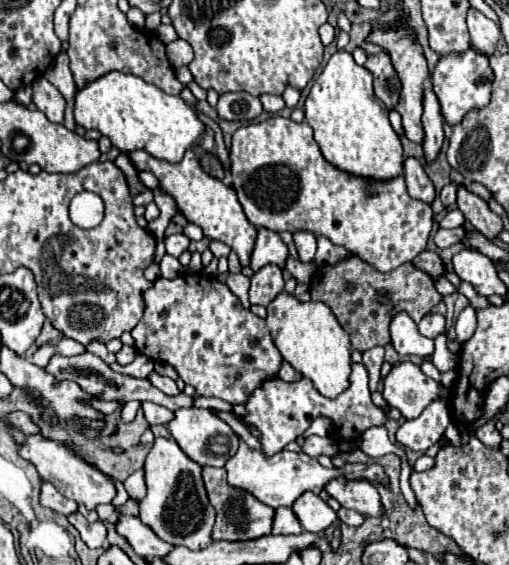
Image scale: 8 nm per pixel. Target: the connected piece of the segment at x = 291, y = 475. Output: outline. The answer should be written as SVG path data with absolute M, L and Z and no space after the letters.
M241 439L238 452L226 462L226 470L228 470L228 482L232 486L252 492L258 500L262 500L264 504L268 504L272 508L278 508L278 506L288 506L290 508L304 492L320 494L326 488L326 484L330 480L336 480L336 478L368 480L372 484L382 484L386 488L390 486L390 478L380 464L352 464L352 462L346 462L338 468L336 466L324 468L316 458L310 458L302 452L282 450L274 456L264 456L262 452L250 450Z

